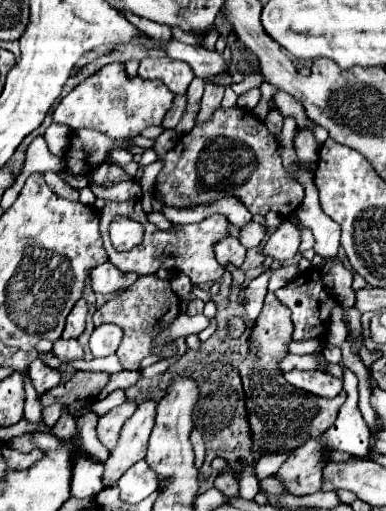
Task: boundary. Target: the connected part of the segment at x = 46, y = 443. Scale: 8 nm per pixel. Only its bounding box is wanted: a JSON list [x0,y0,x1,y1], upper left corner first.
[33,433,61,449]

